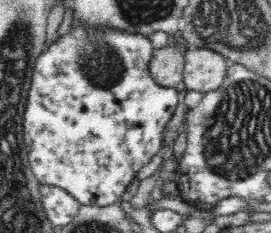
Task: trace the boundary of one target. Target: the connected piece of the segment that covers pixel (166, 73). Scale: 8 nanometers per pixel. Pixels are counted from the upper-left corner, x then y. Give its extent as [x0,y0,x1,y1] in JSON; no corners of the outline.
[148,46,184,89]

